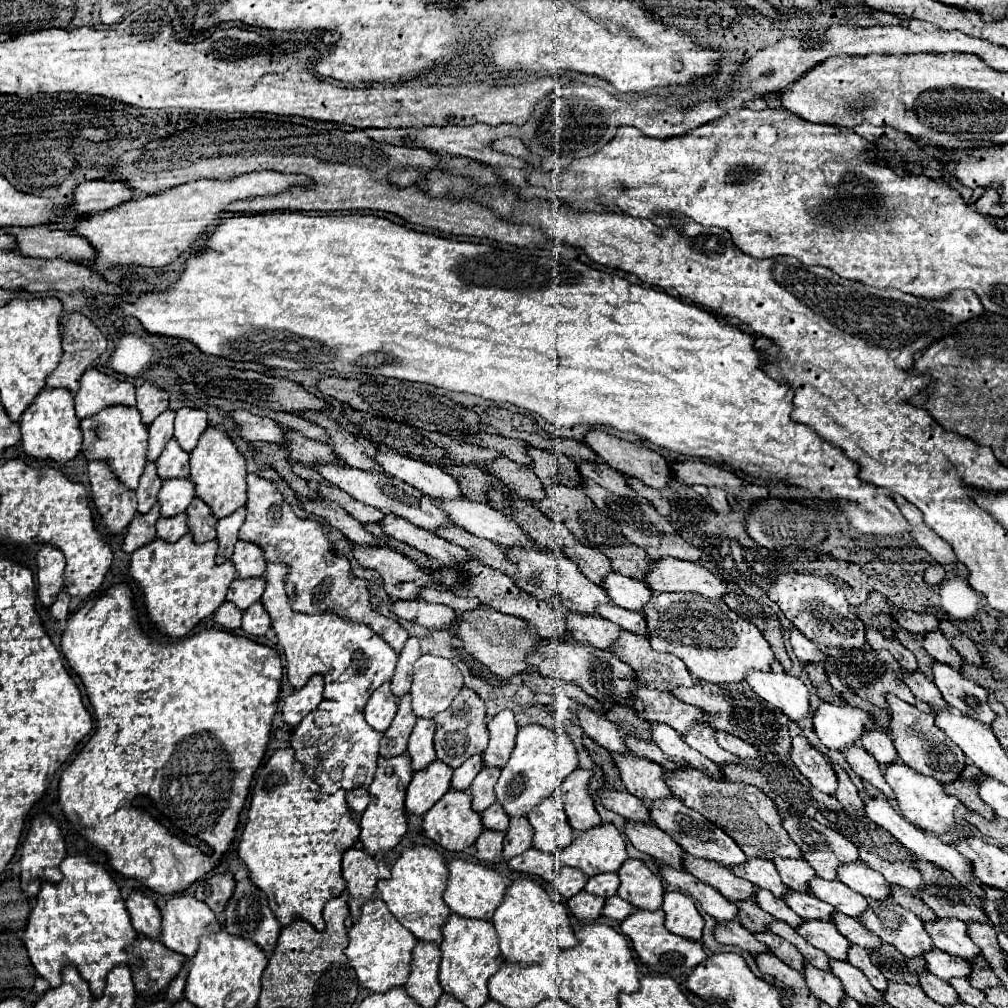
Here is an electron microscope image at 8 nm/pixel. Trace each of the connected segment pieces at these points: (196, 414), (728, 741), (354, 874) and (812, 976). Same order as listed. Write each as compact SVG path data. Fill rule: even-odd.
M181 407L177 411L175 435L185 451L191 451L197 445L197 439L205 429L207 429L207 411L193 407Z
M717 731L717 743L725 751L737 755L739 759L755 759L755 757L759 757L759 751L753 745L749 745L749 743L741 741L739 737L733 737L733 735L725 733L725 731Z
M355 845L343 853L343 879L347 881L349 897L363 897L365 901L369 901L375 893L377 881L387 877L387 863L369 855L363 847Z
M805 965L805 981L811 993L817 995L821 1001L831 1007L841 1007L845 999L845 989L831 971L821 971L813 965Z

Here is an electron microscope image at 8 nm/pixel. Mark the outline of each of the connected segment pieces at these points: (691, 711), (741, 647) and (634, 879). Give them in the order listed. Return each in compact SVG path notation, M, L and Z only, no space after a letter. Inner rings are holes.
M643 685L637 687L633 707L641 719L649 723L671 725L681 735L687 735L693 729L693 725L701 723L705 717L705 713L701 713L699 707L687 705L667 691L647 689Z
M655 593L651 603L641 613L645 615L647 625L649 625L651 647L655 651L663 651L663 653L671 653L679 657L695 679L703 679L715 685L741 683L745 681L749 671L753 669L771 671L773 665L777 663L763 633L751 621L733 613L723 601L709 601L707 597L695 595L695 593Z
M627 859L617 875L621 879L617 893L623 899L631 901L637 909L661 909L665 893L661 879L641 859Z

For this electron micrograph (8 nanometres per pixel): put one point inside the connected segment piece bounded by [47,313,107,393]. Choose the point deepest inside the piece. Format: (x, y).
(82, 342)

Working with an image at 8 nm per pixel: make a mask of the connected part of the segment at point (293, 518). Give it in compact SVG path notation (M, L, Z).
M255 473L247 475L247 519L239 529L239 539L261 545L265 549L267 561L285 561L287 565L291 565L287 577L287 593L291 597L291 607L295 611L337 611L349 619L369 625L397 653L403 649L409 635L395 619L383 617L371 607L369 581L351 577L349 559L335 551L335 543L329 539L329 533L323 529L321 522L297 517L275 481L263 479Z

